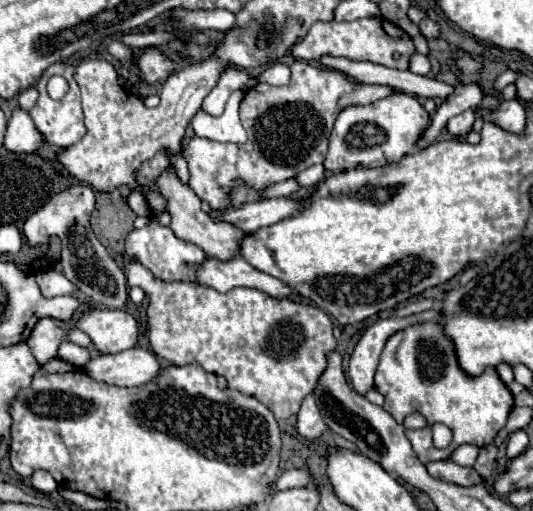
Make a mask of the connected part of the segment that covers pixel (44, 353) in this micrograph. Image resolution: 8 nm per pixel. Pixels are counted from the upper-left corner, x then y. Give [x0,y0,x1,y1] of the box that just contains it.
[26,318,92,364]

